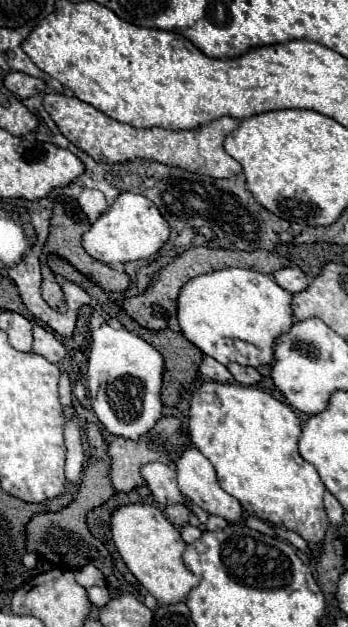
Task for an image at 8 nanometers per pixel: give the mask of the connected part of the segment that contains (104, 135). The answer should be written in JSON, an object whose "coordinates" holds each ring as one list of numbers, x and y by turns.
{"coordinates":[[49,93,43,97,43,107,59,127,59,131,81,151,101,163,123,163,133,159,149,159,173,167,187,169,191,173,207,175,207,177,235,177,241,173,241,165,229,157,223,149,223,139,237,127,233,117,219,117,207,125,201,125,191,131,169,131,161,127,151,129,135,129,131,125,119,123,93,105,79,101,77,97,67,97,63,93]]}

